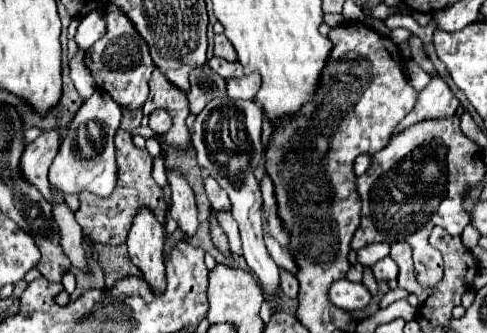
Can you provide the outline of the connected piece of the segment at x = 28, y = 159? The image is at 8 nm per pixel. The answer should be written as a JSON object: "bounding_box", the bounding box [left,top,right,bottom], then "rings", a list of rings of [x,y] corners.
{"bounding_box":[20,128,60,200],"rings":[[[56,128],[46,130],[24,148],[24,154],[20,160],[24,178],[30,184],[34,184],[46,200],[52,200],[50,184],[48,184],[48,168],[58,152],[58,146],[60,146],[60,132]]]}

